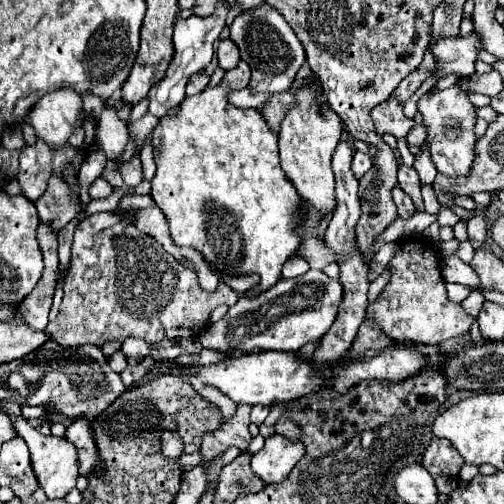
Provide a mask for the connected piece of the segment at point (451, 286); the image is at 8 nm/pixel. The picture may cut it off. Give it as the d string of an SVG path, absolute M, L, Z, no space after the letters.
M447 283L447 295L453 303L461 303L463 297L467 297L471 293L471 289L463 287L463 285L455 285L455 283Z

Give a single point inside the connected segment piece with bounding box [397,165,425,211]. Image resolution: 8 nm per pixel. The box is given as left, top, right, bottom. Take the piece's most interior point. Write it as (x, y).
(408, 181)

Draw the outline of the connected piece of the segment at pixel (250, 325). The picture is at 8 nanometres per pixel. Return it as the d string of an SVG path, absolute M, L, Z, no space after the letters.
M309 269L301 277L281 279L275 287L253 299L241 297L229 307L227 315L217 323L211 323L199 339L205 349L229 355L247 355L267 349L299 351L305 343L313 343L329 331L337 317L341 297L343 287L337 279L327 277L323 271Z

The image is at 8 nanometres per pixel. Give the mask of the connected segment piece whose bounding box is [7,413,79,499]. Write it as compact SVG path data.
M7 413L7 415L11 417L11 421L15 425L15 431L29 445L29 451L31 451L31 467L33 467L33 473L37 477L39 487L45 491L45 495L49 499L53 499L53 497L65 497L75 487L75 481L77 481L77 475L79 475L79 471L77 471L77 449L75 449L75 445L69 443L63 437L53 437L53 435L45 437L37 429L33 429L27 423L27 419L15 417L11 413Z

